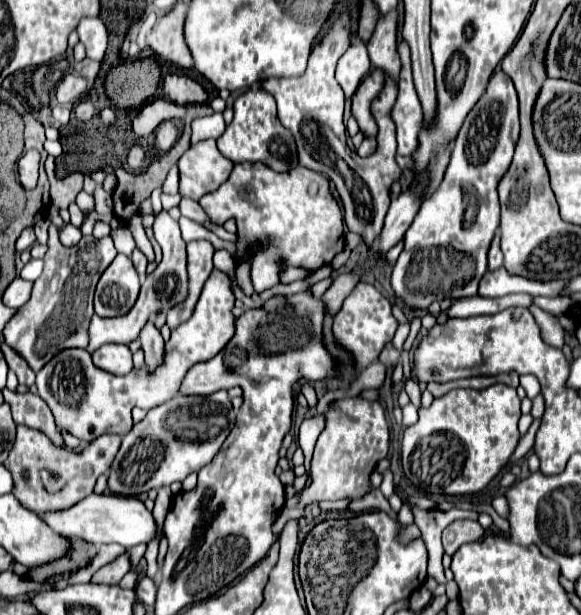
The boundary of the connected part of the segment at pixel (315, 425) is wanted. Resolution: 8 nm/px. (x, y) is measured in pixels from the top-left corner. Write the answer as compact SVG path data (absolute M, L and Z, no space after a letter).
M313 416L313 418L309 418L309 420L303 420L303 424L301 424L301 428L299 428L297 440L299 440L299 446L301 446L303 454L305 454L305 469L308 474L304 488L307 488L309 484L311 484L311 454L313 454L315 442L317 442L319 434L323 432L323 428L325 428L325 416Z

